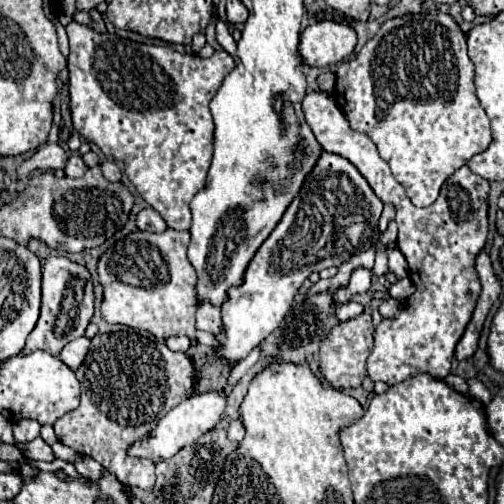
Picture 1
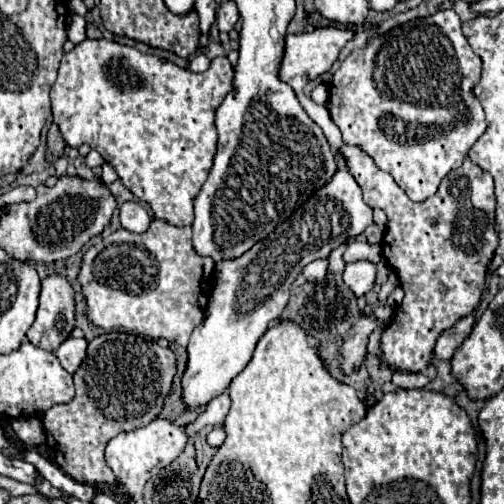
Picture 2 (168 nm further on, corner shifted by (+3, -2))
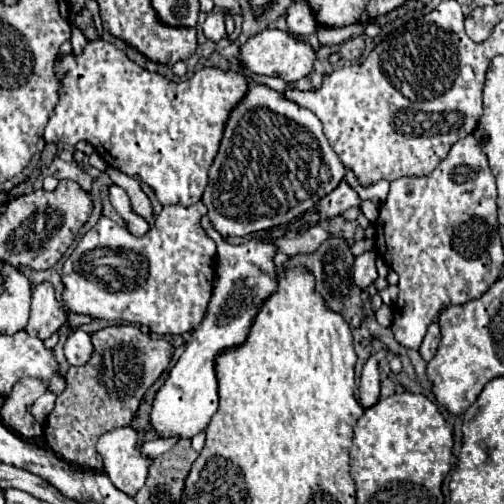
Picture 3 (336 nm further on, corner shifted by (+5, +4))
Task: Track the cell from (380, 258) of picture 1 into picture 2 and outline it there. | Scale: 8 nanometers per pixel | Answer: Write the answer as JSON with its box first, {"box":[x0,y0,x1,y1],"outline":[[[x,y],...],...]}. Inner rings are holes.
{"box":[343,242,383,264],"outline":[[[351,242],[347,244],[345,252],[343,252],[343,260],[345,262],[357,262],[357,260],[367,260],[373,264],[379,264],[383,260],[381,256],[381,246],[379,244],[369,244],[369,242]]]}

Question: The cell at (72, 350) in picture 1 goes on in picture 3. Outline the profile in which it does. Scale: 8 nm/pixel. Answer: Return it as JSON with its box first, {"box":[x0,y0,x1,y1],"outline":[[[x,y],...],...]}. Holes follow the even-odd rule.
{"box":[65,328,93,366],"outline":[[[81,328],[73,330],[73,334],[69,334],[67,342],[65,342],[65,358],[71,366],[83,366],[89,362],[93,354],[93,344],[91,344],[91,336],[87,332],[83,332]]]}

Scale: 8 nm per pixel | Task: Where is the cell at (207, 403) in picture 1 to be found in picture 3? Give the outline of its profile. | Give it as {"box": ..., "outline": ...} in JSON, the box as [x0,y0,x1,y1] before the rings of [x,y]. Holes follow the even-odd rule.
{"box":[97,426,151,496],"outline":[[[131,426],[103,434],[97,442],[103,470],[121,492],[133,496],[145,484],[151,458],[143,458],[137,448],[137,432]]]}

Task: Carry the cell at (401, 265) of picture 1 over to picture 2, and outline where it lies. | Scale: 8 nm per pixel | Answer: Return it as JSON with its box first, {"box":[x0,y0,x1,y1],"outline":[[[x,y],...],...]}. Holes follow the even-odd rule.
{"box":[379,272,399,304],"outline":[[[391,272],[389,278],[387,278],[387,282],[385,282],[385,284],[381,286],[381,290],[379,290],[379,302],[383,304],[383,302],[387,300],[387,296],[389,296],[397,286],[399,286],[399,278],[397,278],[395,272]]]}

